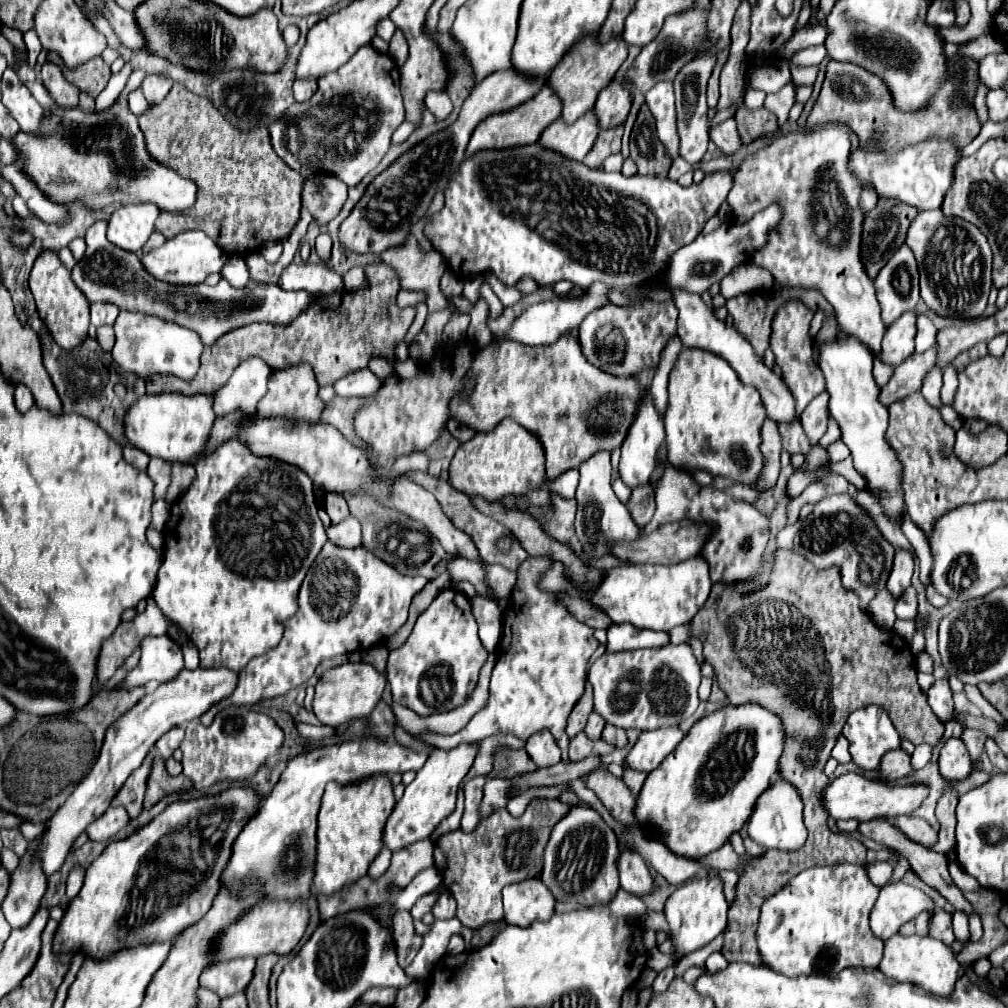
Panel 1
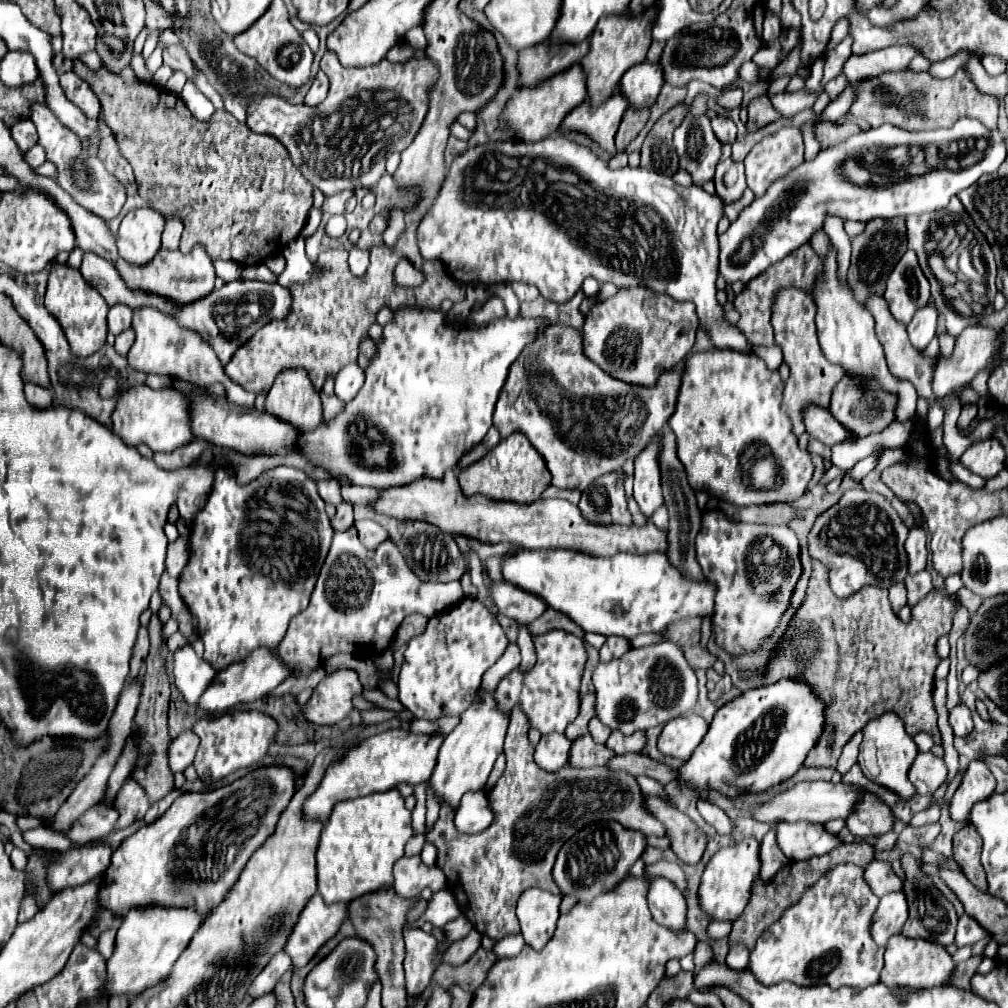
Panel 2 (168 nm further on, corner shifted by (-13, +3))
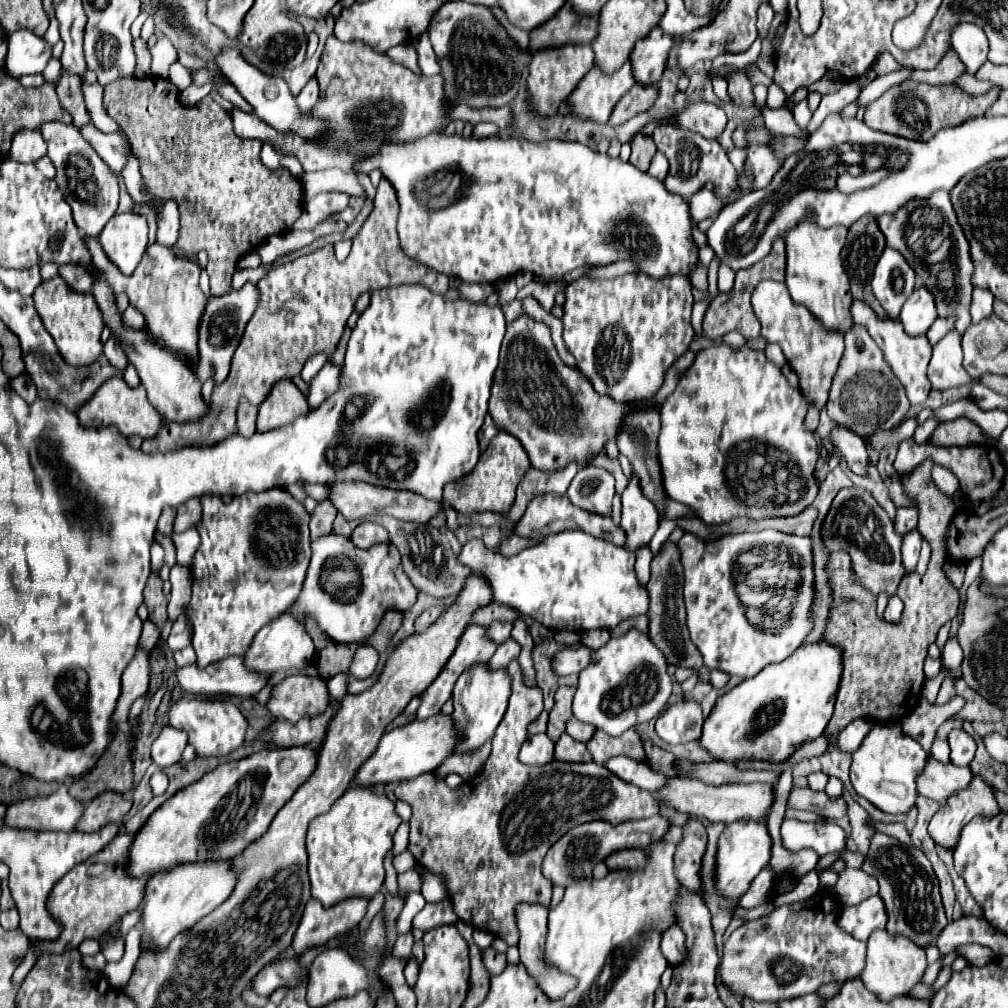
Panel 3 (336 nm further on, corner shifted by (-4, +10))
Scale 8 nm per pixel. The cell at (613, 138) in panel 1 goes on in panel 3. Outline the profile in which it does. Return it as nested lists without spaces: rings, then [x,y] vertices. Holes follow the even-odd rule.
[[[633,85],[633,89],[629,89],[629,93],[625,93],[621,97],[621,101],[615,105],[613,115],[609,117],[609,125],[611,127],[619,127],[623,125],[627,119],[631,119],[637,113],[647,111],[653,101],[657,97],[657,89],[655,85],[643,87],[643,85]]]

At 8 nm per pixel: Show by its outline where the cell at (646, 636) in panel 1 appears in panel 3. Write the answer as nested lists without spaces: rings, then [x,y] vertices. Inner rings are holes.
[[[581,645],[577,649],[565,647],[563,651],[559,651],[555,655],[553,661],[553,669],[557,675],[571,675],[571,673],[579,673],[581,669],[585,669],[585,665],[589,665],[593,657],[593,649],[587,645]]]

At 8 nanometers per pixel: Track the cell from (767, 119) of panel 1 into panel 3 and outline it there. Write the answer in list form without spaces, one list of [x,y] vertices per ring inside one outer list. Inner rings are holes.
[[[733,71],[727,77],[727,83],[729,83],[729,95],[733,97],[735,105],[739,105],[739,107],[753,107],[755,105],[753,85],[747,79],[745,71]]]

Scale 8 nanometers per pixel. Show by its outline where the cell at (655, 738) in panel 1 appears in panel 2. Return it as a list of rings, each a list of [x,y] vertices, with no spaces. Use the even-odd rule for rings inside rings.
[[[684,714],[670,720],[660,738],[658,738],[658,748],[664,754],[688,760],[696,746],[702,742],[702,738],[708,732],[708,722],[696,714]],[[688,716],[688,718],[686,718]]]

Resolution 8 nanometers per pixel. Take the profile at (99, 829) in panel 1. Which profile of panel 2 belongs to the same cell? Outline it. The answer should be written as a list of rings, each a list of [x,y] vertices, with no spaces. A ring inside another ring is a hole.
[[[94,804],[88,808],[72,826],[66,830],[66,838],[70,838],[76,846],[84,846],[96,840],[102,840],[114,830],[118,820],[118,812],[104,804]]]

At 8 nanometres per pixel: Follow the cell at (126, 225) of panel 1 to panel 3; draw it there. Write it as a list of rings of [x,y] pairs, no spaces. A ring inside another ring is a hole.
[[[115,213],[99,233],[99,241],[119,271],[131,275],[147,247],[147,219],[139,213]]]

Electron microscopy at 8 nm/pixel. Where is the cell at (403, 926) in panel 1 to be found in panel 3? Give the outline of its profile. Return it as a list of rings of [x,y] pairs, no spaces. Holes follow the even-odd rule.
[[[411,933],[399,935],[393,945],[393,955],[399,959],[407,959],[411,955],[411,947],[413,947],[413,935]]]

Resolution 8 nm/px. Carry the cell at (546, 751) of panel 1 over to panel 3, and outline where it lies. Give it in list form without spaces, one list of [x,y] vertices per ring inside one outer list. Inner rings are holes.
[[[537,733],[533,737],[527,737],[527,741],[521,747],[519,761],[525,765],[545,765],[553,759],[555,743],[547,737],[547,733]]]

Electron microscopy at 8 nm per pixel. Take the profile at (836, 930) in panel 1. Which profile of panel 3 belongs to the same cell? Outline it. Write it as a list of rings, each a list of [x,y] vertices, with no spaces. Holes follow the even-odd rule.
[[[829,891],[813,895],[799,907],[777,907],[773,913],[743,923],[723,947],[721,979],[735,995],[755,1001],[793,999],[831,981],[845,983],[865,969],[865,943],[837,925],[841,905]]]

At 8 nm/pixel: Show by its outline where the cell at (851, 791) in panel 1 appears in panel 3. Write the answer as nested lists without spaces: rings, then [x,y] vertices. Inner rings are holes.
[[[669,779],[669,785],[659,793],[659,799],[673,805],[677,811],[683,811],[693,817],[707,817],[709,821],[733,823],[741,819],[763,821],[775,805],[775,785],[707,785],[697,779]]]

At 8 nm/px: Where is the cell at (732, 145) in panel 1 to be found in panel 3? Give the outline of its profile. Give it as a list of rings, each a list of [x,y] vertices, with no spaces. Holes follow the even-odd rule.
[[[693,103],[677,115],[675,121],[679,127],[701,133],[703,137],[719,137],[727,125],[727,115],[719,105],[713,103]]]

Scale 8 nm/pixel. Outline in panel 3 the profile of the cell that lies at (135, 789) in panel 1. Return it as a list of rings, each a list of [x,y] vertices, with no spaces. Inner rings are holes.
[[[101,793],[101,797],[95,797],[87,805],[85,815],[77,823],[77,829],[85,833],[93,833],[103,825],[107,825],[109,821],[119,823],[119,819],[123,819],[129,807],[131,807],[129,801],[125,801],[121,793]]]

